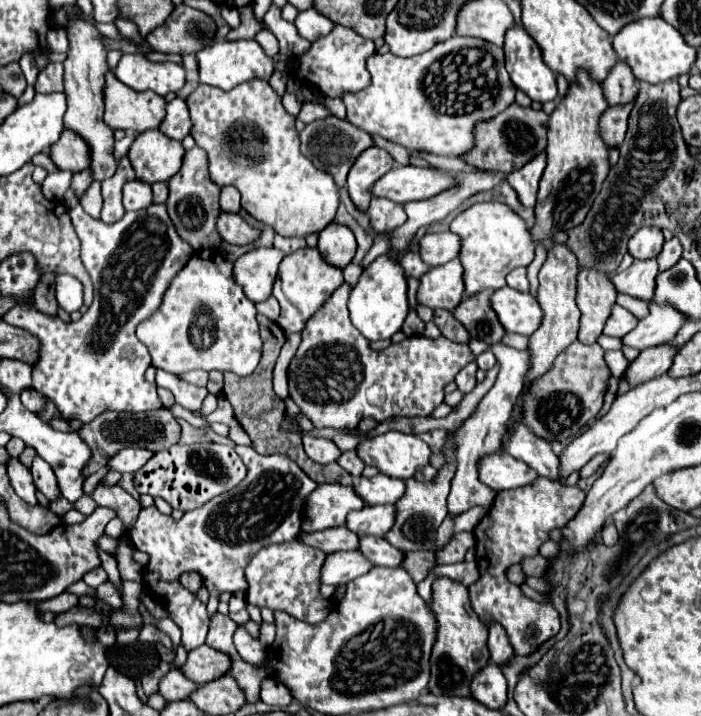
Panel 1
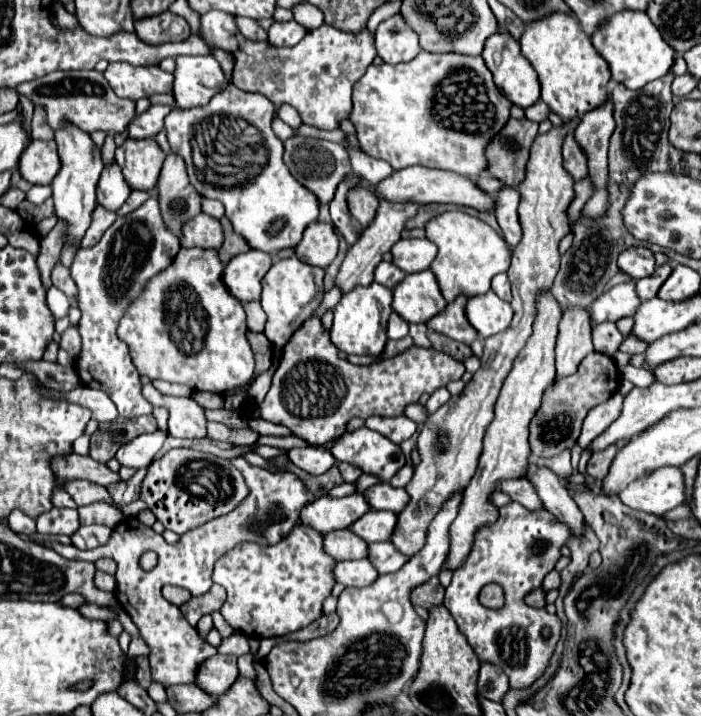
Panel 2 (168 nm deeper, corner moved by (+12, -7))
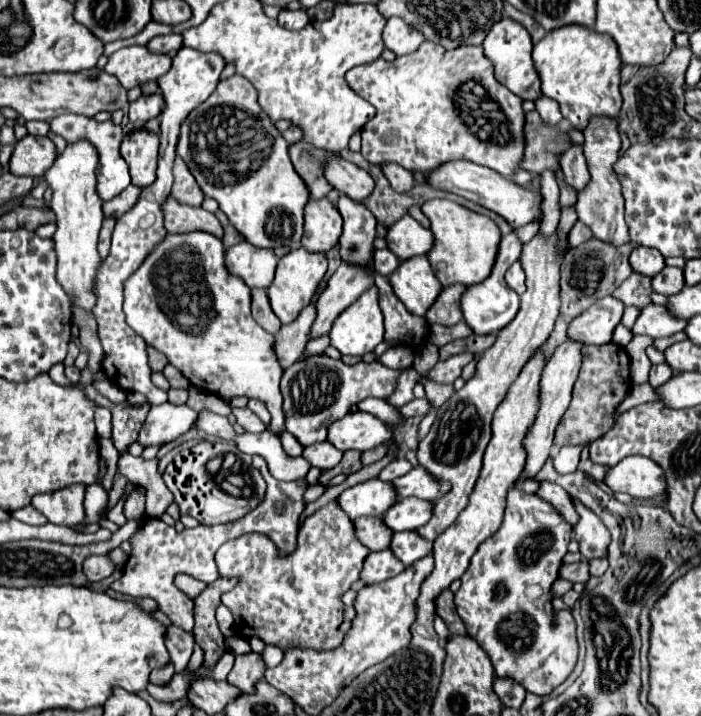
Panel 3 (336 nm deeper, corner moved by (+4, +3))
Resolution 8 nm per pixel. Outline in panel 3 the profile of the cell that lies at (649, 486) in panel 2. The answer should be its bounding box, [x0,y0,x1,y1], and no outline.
[602,456,666,498]

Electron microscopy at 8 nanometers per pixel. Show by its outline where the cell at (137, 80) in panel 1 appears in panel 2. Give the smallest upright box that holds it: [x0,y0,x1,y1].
[104,62,172,100]

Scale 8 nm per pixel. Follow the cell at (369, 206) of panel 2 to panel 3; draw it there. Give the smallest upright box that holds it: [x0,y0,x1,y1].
[324,156,374,202]

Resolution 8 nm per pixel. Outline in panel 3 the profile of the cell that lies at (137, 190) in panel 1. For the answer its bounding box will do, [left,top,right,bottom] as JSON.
[50,114,130,200]

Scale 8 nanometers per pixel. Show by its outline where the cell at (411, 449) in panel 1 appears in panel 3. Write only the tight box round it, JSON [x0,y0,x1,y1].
[328,412,392,450]

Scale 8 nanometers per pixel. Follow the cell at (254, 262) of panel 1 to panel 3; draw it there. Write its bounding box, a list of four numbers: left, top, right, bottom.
[224,242,278,288]

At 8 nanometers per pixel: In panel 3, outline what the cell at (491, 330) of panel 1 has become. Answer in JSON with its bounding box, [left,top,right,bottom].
[426,284,466,326]

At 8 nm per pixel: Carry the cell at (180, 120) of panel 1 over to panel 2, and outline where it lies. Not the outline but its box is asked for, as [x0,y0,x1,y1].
[128,106,172,138]

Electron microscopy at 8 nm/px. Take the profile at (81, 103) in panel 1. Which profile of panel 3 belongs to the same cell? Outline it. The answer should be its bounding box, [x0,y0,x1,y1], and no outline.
[44,140,104,314]

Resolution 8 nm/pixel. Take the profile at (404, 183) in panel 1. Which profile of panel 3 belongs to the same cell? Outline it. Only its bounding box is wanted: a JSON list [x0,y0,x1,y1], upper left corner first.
[428,160,542,228]

